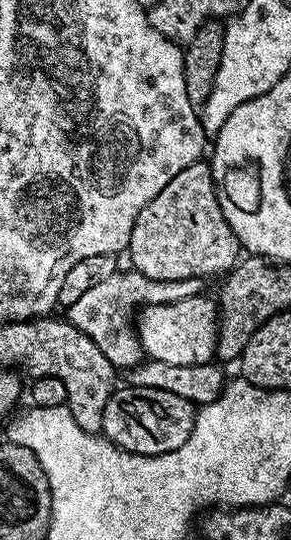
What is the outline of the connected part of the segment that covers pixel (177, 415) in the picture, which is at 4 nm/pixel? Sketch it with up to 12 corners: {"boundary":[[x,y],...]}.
{"boundary":[[158,387],[117,388],[103,436],[153,457],[190,439],[197,406]]}

